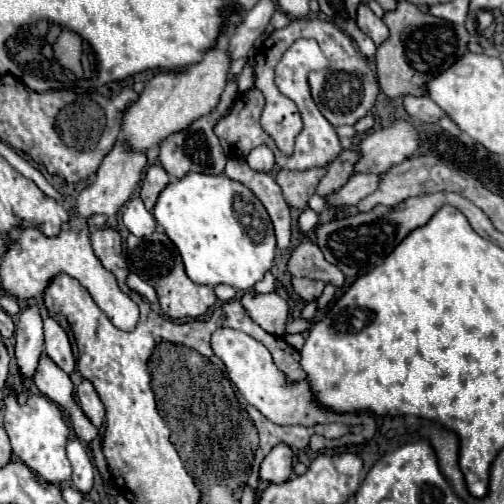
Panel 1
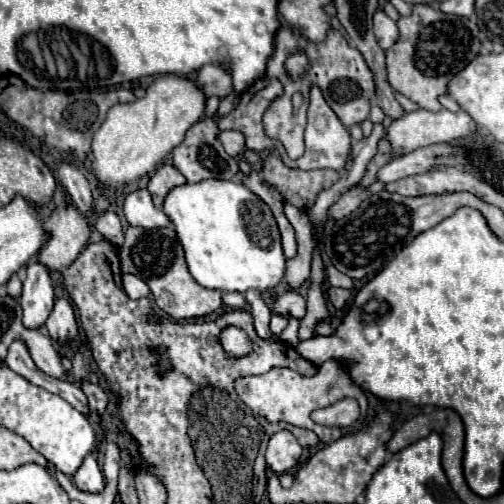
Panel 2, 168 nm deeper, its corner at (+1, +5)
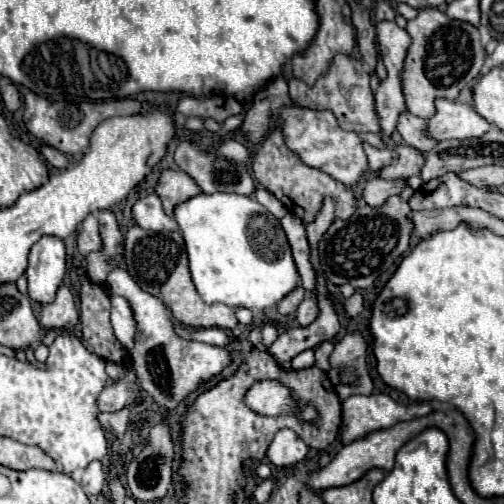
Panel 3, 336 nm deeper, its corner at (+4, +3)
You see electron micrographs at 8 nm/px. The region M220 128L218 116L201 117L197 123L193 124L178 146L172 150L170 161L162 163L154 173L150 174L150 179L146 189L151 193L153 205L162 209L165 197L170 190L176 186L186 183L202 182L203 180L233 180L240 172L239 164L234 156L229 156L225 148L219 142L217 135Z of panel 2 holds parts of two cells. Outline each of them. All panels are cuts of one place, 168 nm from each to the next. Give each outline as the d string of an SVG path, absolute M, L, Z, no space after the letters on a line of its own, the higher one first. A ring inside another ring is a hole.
M218 116L201 117L193 124L178 146L172 150L170 161L174 168L177 168L187 179L187 183L202 182L203 180L233 180L240 172L239 164L234 156L229 156L225 148L219 142L217 135L220 128Z
M171 161L162 163L157 167L154 173L150 174L150 179L146 189L151 193L153 205L162 209L165 197L169 194L170 190L176 186L182 186L187 183L187 179L177 168L172 166Z

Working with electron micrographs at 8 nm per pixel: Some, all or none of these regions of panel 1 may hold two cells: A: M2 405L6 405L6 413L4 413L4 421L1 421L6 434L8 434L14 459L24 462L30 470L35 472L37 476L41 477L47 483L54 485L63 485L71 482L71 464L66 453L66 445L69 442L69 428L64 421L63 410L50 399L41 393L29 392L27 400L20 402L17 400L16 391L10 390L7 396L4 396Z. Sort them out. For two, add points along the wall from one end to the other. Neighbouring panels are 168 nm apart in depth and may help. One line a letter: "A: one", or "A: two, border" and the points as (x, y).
A: one

